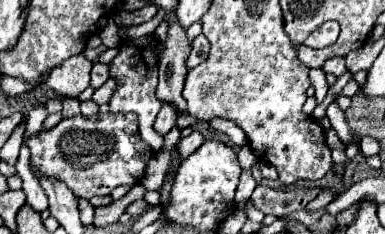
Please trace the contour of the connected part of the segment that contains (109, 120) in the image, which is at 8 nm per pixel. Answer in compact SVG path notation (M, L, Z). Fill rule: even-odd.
M106 112L94 116L64 118L50 130L40 130L36 136L26 138L30 148L30 168L36 176L56 178L64 182L78 198L90 200L94 196L108 196L122 184L138 184L144 176L152 150L138 136L138 118L128 112ZM128 154L128 156L124 156Z

